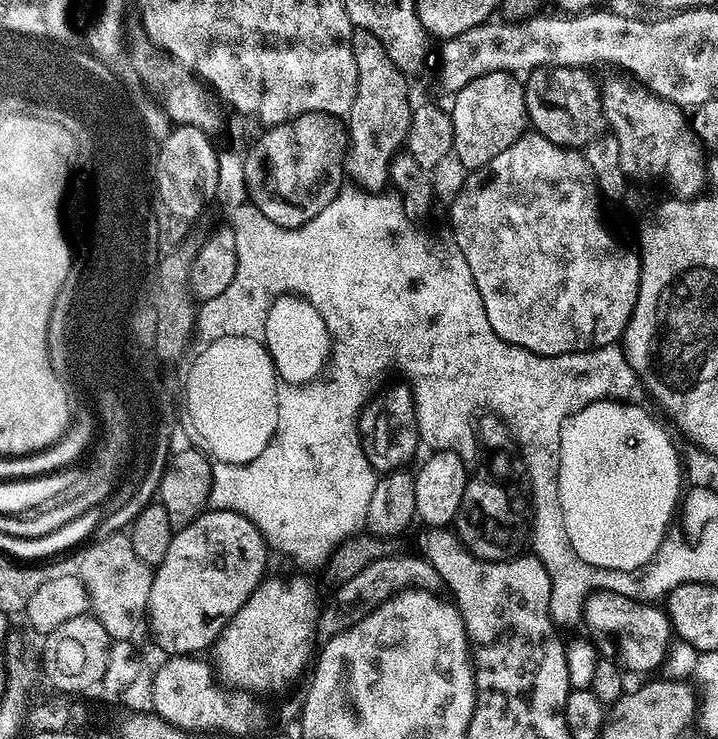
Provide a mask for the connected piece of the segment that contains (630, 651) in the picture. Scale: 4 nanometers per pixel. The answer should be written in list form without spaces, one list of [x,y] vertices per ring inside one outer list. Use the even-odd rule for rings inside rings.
[[[593,590],[587,593],[582,620],[585,625],[588,623],[590,631],[600,635],[599,651],[611,654],[621,669],[629,673],[652,672],[663,662],[664,655],[668,652],[668,643],[674,640],[667,611],[663,607],[655,608],[656,606],[652,602],[631,600],[617,592]]]

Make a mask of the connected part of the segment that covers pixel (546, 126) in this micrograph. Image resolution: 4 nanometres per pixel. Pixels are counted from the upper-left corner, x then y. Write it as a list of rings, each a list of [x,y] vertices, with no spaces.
[[[543,66],[533,68],[527,73],[523,81],[526,110],[528,111],[529,125],[550,142],[561,144],[564,148],[583,149],[584,145],[596,139],[605,131],[606,121],[602,107],[602,92],[592,81],[587,67],[559,68],[557,66]]]

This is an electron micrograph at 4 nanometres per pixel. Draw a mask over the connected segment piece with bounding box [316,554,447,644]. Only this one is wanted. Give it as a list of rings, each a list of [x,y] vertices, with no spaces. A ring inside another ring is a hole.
[[[418,554],[384,557],[376,559],[364,567],[358,574],[343,579],[340,588],[335,592],[330,604],[321,609],[319,622],[316,624],[316,639],[324,643],[338,633],[342,633],[350,626],[356,625],[379,605],[398,591],[408,587],[432,593],[435,596],[443,595],[447,588],[442,576],[434,566]]]

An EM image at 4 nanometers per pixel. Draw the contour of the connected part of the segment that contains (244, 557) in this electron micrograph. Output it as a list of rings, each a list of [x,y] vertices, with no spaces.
[[[206,510],[185,528],[173,531],[166,558],[155,565],[153,584],[150,586],[146,628],[152,631],[157,646],[169,657],[192,656],[202,653],[203,648],[204,651],[209,649],[220,636],[220,631],[227,626],[229,618],[242,610],[246,598],[250,598],[261,580],[265,579],[269,571],[268,556],[269,546],[254,522],[230,510]]]

